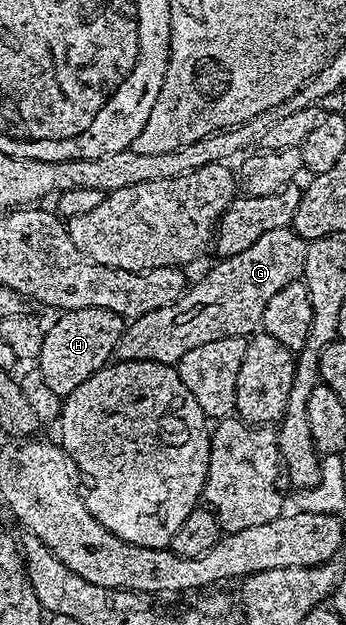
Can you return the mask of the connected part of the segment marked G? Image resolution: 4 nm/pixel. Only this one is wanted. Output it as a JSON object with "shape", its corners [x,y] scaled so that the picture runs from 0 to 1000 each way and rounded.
{"shape":[[[844,363],[772,368],[772,374],[714,394],[702,406],[630,414],[630,422],[572,454],[538,459],[500,486],[370,514],[338,549],[335,574],[434,576],[500,586],[540,560],[587,554],[587,547],[621,547],[659,538],[728,538],[754,525],[760,490],[772,490],[818,458],[873,440],[884,395],[884,386]]]}

